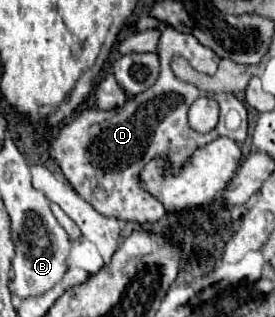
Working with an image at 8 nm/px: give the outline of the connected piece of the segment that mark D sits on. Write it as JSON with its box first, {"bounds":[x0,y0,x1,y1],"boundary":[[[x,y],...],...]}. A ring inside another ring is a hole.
{"bounds":[49,26,247,224],"boundary":[[[167,26],[161,30],[159,48],[157,48],[161,74],[147,92],[133,96],[123,106],[113,108],[113,110],[91,108],[91,110],[79,112],[49,142],[49,154],[53,160],[57,160],[63,176],[71,182],[75,192],[103,216],[113,216],[117,220],[139,222],[139,224],[147,224],[147,222],[151,224],[151,222],[165,218],[167,212],[165,212],[163,204],[155,196],[147,194],[139,184],[139,172],[151,158],[167,156],[169,168],[173,170],[185,158],[189,158],[193,154],[193,150],[209,144],[211,140],[215,140],[219,136],[233,138],[239,144],[243,144],[247,138],[245,104],[239,98],[235,98],[233,94],[201,92],[187,82],[175,80],[175,76],[169,68],[169,62],[175,54],[187,58],[197,72],[205,72],[205,74],[215,74],[217,64],[221,60],[213,50],[201,46],[191,34],[181,34]],[[199,96],[213,98],[221,108],[219,124],[215,126],[215,130],[211,130],[207,134],[195,132],[187,122],[187,110],[189,110],[191,102]],[[231,110],[235,110],[237,116],[233,116],[233,126],[227,126],[225,118],[227,118],[227,112],[231,112]]]}

